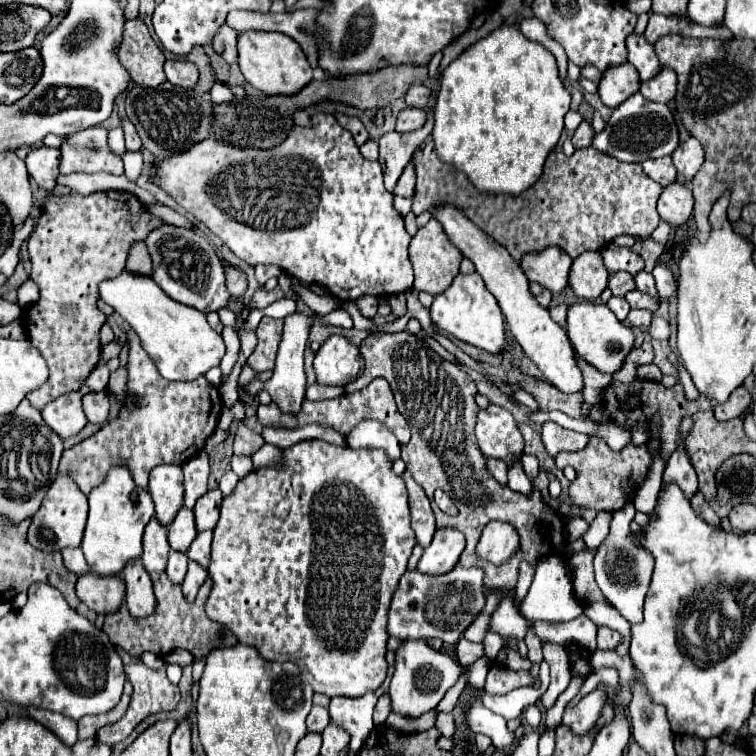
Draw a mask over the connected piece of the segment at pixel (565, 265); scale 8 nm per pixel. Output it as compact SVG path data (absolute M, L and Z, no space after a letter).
M559 246L545 248L541 254L527 254L521 260L521 268L529 282L537 282L543 288L551 290L553 296L559 296L567 288L571 256L565 254Z

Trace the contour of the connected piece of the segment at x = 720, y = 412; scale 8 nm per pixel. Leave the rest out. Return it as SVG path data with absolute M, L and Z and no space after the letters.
M739 386L725 404L717 404L715 406L715 418L717 420L733 420L739 418L747 412L747 408L751 406L753 396L745 386Z

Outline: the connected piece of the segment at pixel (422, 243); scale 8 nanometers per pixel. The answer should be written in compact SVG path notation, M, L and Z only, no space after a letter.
M431 218L423 228L419 228L419 232L411 238L409 244L409 258L413 262L413 270L415 270L415 290L423 290L429 294L441 294L443 290L449 288L449 284L453 282L453 278L459 274L459 264L463 260L463 254L449 242L441 222L437 222L435 218Z

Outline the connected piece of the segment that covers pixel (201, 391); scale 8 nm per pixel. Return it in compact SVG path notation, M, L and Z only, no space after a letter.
M127 330L129 362L127 362L127 396L119 408L115 420L109 420L93 436L65 450L61 456L59 472L71 476L83 494L89 494L99 486L113 466L127 466L137 486L147 488L151 468L159 464L185 464L187 458L201 452L205 440L217 428L221 414L221 398L213 386L199 376L191 382L171 382L161 378L157 366L139 344L137 334Z

